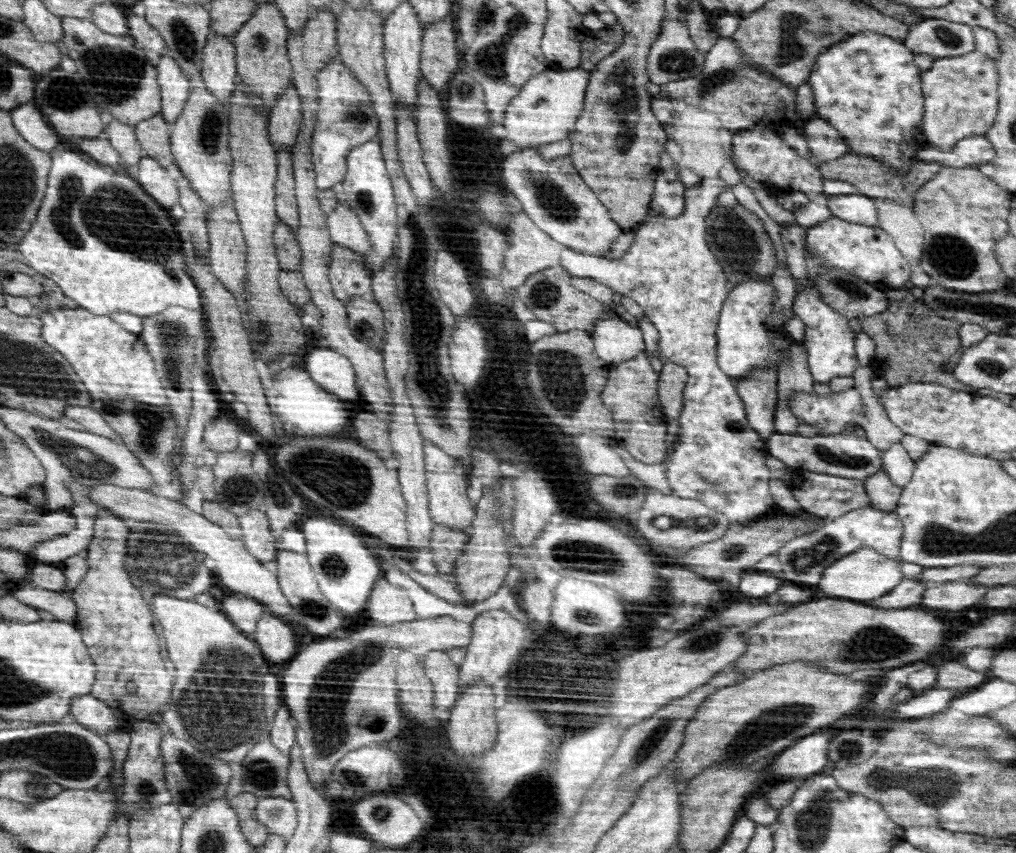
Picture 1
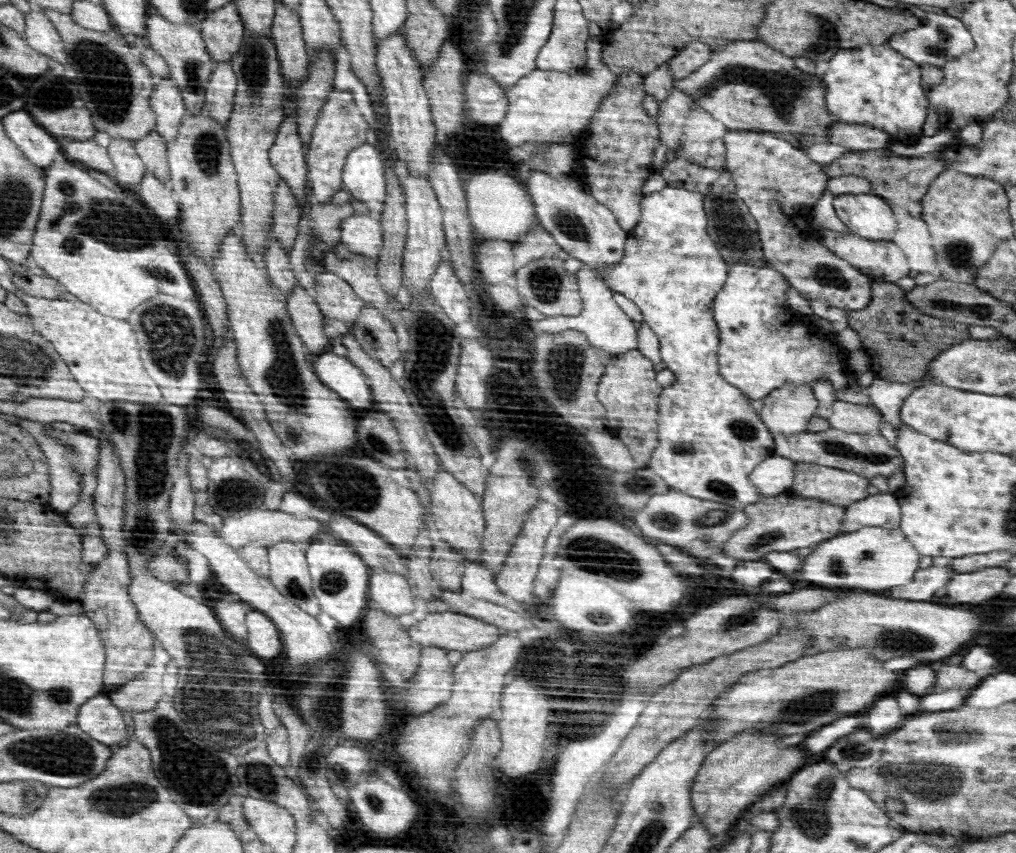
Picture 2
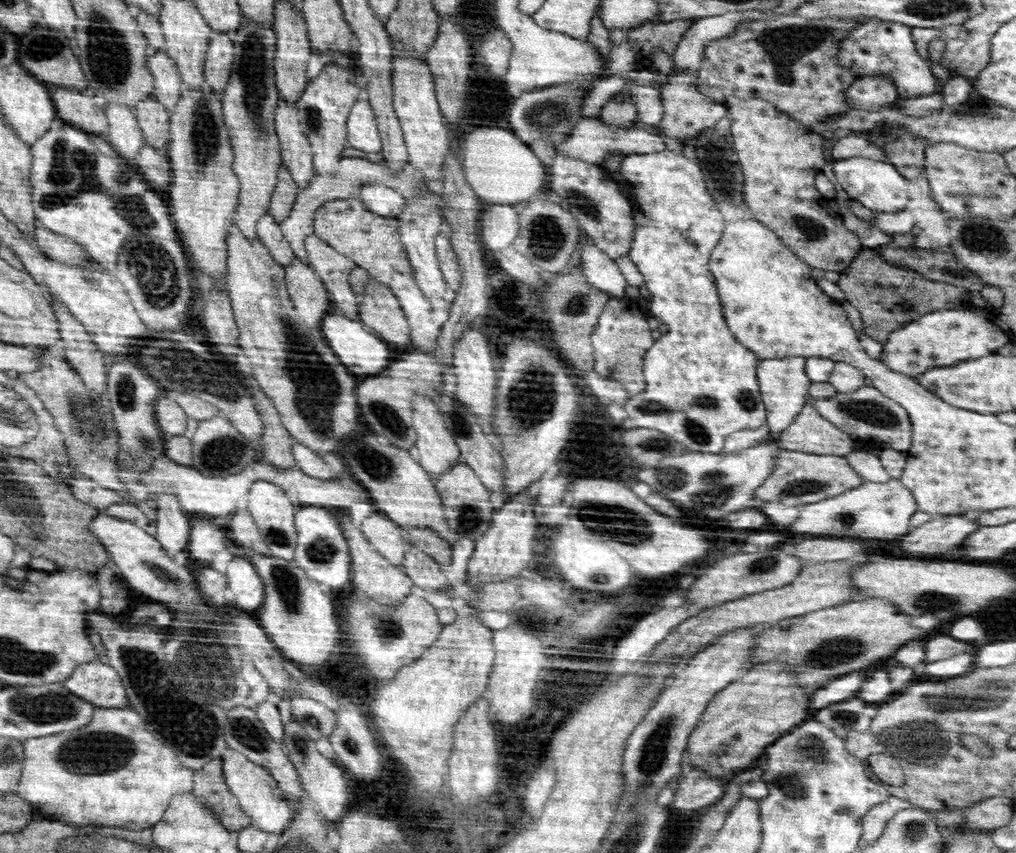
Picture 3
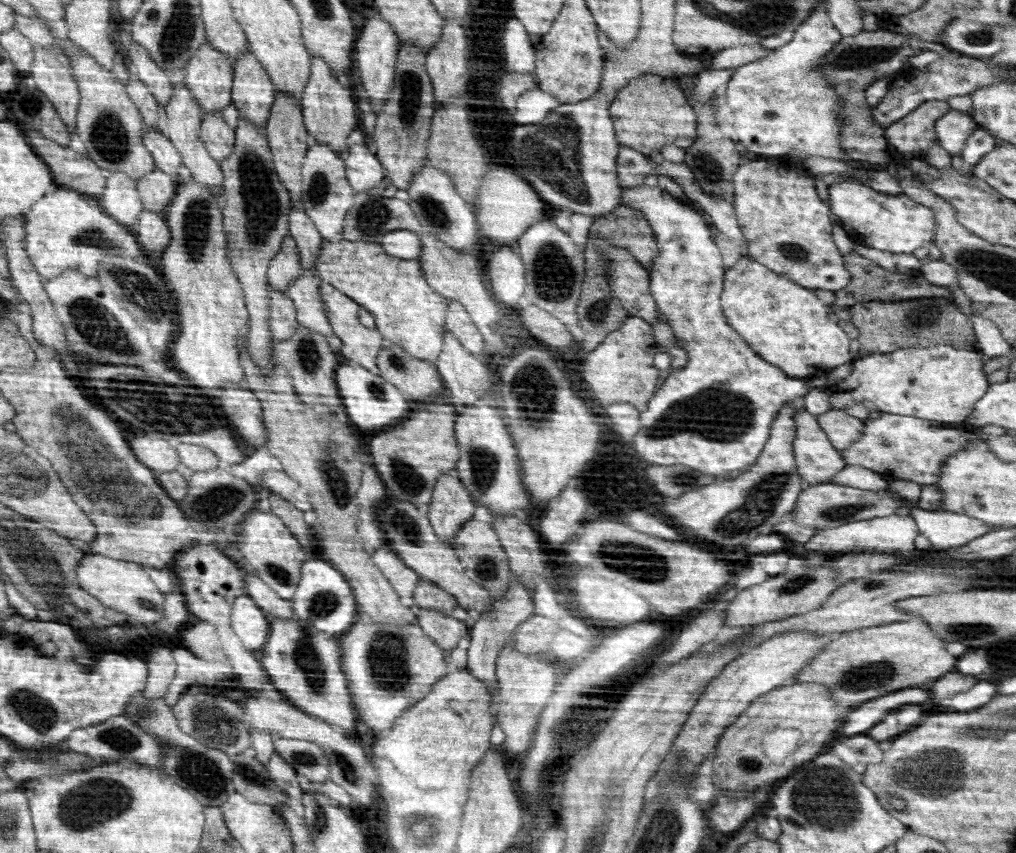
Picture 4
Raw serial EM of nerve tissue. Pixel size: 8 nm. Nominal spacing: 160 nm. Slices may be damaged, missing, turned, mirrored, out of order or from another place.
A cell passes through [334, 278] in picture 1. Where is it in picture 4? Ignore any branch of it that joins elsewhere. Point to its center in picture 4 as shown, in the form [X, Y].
[360, 344]

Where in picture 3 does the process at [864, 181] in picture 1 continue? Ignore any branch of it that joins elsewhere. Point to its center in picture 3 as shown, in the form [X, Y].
[907, 153]

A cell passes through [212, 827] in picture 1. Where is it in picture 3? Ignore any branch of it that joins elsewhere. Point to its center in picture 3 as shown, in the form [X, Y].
[190, 830]

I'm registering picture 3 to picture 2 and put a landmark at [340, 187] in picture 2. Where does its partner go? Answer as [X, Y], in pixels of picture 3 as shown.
[339, 144]

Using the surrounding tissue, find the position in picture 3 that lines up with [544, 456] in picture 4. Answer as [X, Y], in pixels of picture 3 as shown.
[538, 416]

